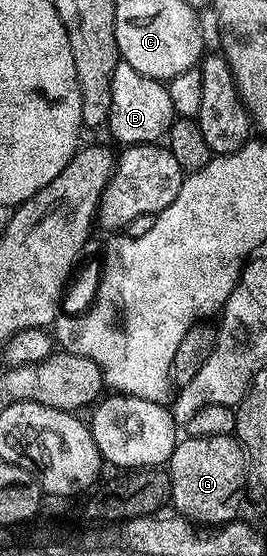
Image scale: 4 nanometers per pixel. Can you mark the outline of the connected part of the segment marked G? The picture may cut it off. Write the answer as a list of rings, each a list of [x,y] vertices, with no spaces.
[[[233,436],[178,439],[167,461],[169,499],[173,511],[195,524],[216,526],[238,519],[241,492],[247,484],[247,461],[242,444]]]

